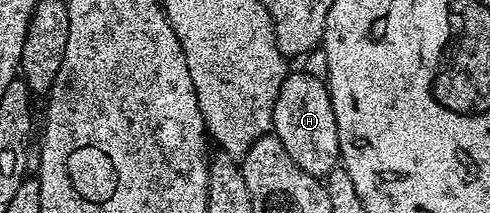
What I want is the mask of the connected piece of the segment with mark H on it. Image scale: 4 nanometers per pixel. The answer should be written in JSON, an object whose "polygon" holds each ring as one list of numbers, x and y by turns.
{"polygon":[[302,71,288,72,281,83,277,103,273,111,273,133,285,143,289,159,309,175,323,179,340,164,337,119,333,115,331,92,324,78,314,77]]}

